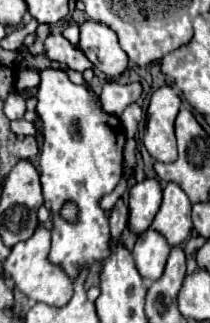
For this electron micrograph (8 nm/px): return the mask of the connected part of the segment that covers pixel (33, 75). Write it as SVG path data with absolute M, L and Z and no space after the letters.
M22 70L16 74L16 88L24 90L24 88L34 88L40 82L40 74L38 70Z

